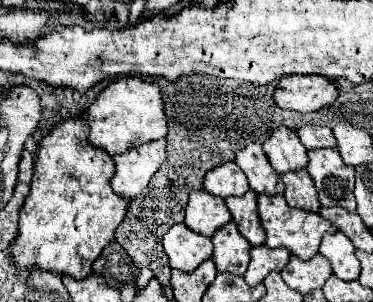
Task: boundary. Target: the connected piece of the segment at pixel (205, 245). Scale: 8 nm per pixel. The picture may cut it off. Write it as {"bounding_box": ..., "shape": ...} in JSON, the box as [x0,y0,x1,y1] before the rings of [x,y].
{"bounding_box":[162,222,212,272],"shape":[[[184,222],[174,224],[164,234],[162,246],[168,254],[170,266],[184,272],[192,272],[212,256],[212,238],[192,232]]]}

